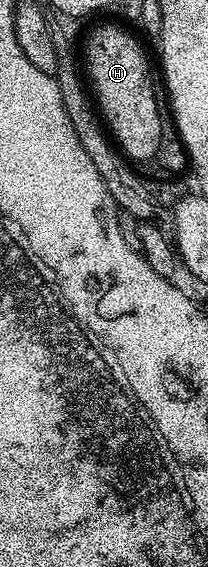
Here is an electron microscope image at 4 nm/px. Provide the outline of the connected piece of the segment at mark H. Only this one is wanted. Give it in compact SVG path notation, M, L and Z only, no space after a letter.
M100 25L89 33L87 30L86 39L87 35L88 42L85 40L82 45L82 65L90 82L99 116L111 140L119 146L125 158L133 162L151 162L162 139L162 105L161 102L156 102L152 69L148 66L148 57L144 54L143 47L120 25Z

